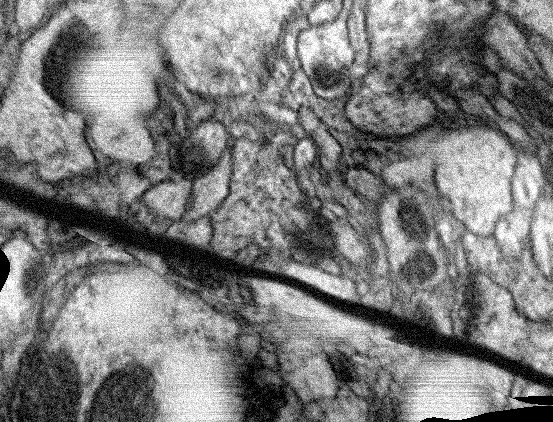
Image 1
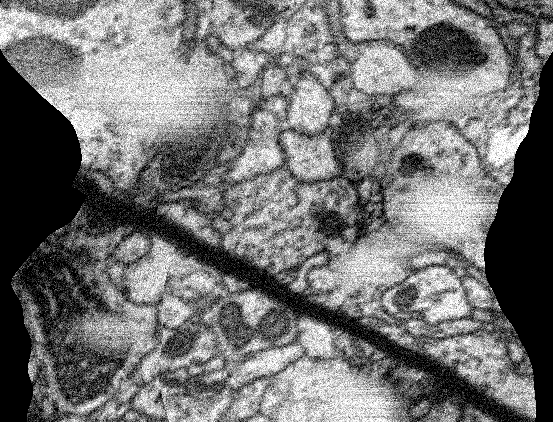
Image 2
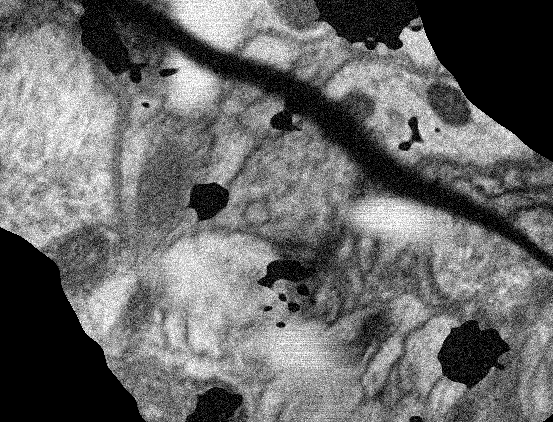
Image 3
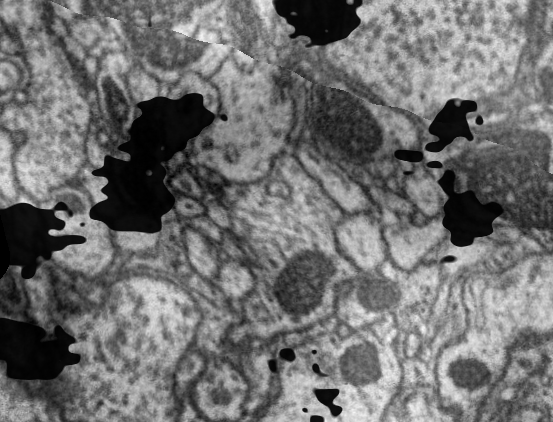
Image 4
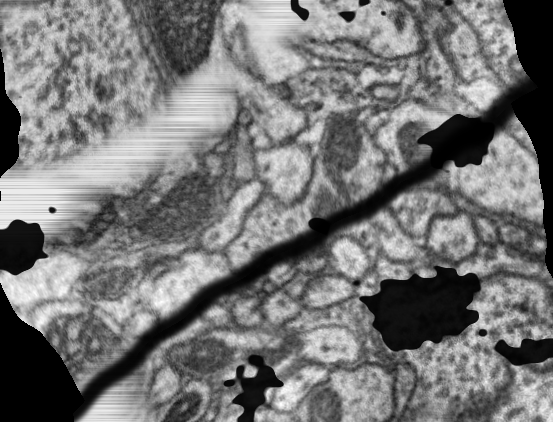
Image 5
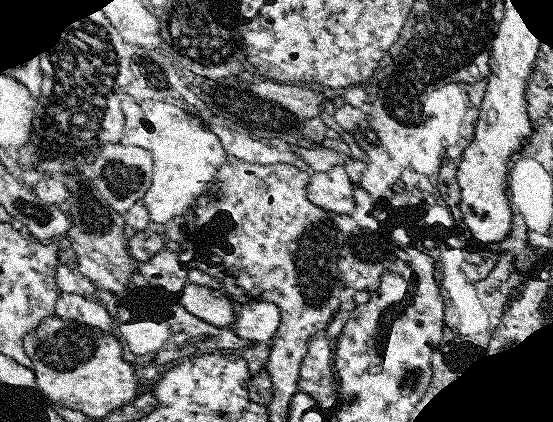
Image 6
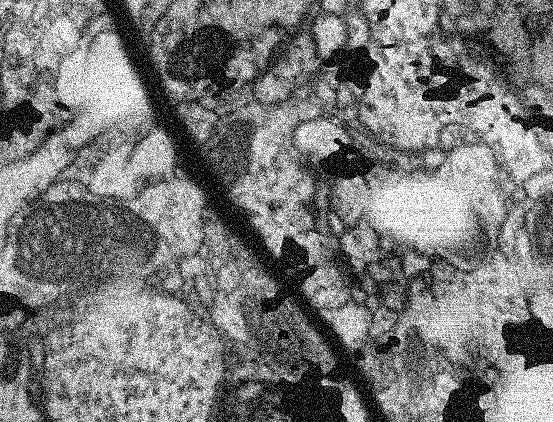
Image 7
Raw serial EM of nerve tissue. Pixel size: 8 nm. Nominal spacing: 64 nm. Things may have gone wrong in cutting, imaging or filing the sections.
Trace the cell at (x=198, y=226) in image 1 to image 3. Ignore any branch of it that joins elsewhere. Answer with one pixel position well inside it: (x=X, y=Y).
(x=231, y=150)

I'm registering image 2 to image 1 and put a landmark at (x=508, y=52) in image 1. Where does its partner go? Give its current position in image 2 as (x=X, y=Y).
(x=429, y=421)

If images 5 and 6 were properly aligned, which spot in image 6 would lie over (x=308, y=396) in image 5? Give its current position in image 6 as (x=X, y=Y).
(x=77, y=330)

